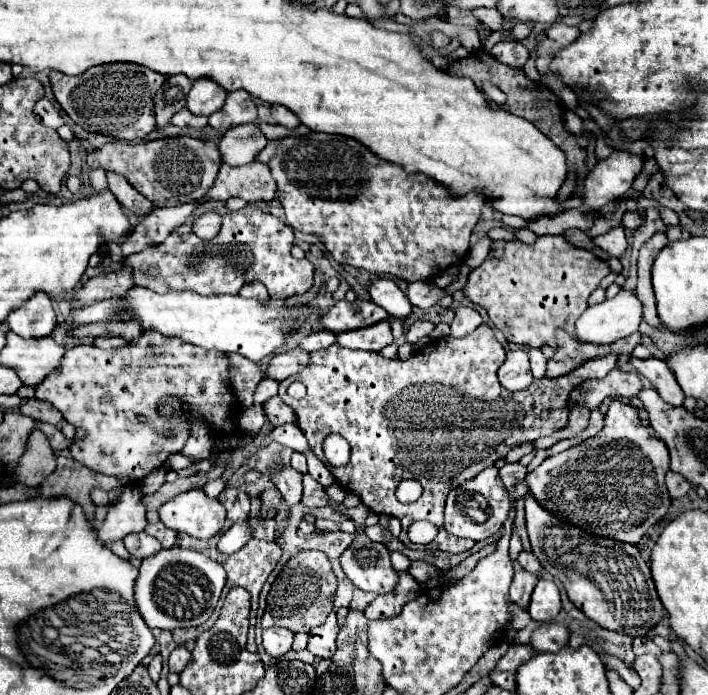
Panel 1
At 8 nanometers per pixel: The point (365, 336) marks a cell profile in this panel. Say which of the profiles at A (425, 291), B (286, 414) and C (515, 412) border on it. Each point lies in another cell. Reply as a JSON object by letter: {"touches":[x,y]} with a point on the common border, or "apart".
{"A":"apart","B":"apart","C":{"touches":[355,349]}}

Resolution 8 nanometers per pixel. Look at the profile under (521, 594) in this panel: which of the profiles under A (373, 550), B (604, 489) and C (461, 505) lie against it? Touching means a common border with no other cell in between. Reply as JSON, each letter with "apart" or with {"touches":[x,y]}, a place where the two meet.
{"A":"apart","B":"apart","C":"apart"}

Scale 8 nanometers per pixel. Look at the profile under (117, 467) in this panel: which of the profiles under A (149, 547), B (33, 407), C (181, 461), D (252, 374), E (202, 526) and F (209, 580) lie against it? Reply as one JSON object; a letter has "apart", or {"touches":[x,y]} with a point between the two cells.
{"A":"apart","B":{"touches":[51,405]},"C":{"touches":[171,454]},"D":{"touches":[230,381]},"E":"apart","F":"apart"}

